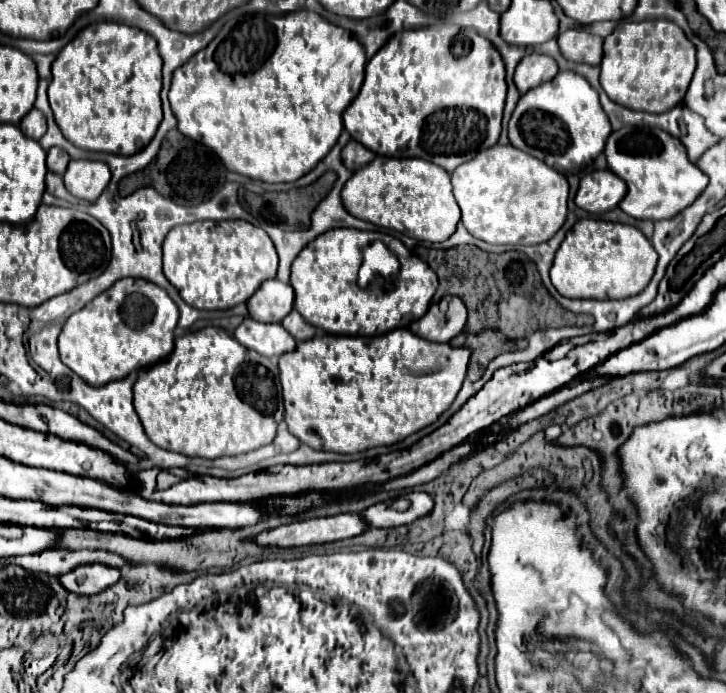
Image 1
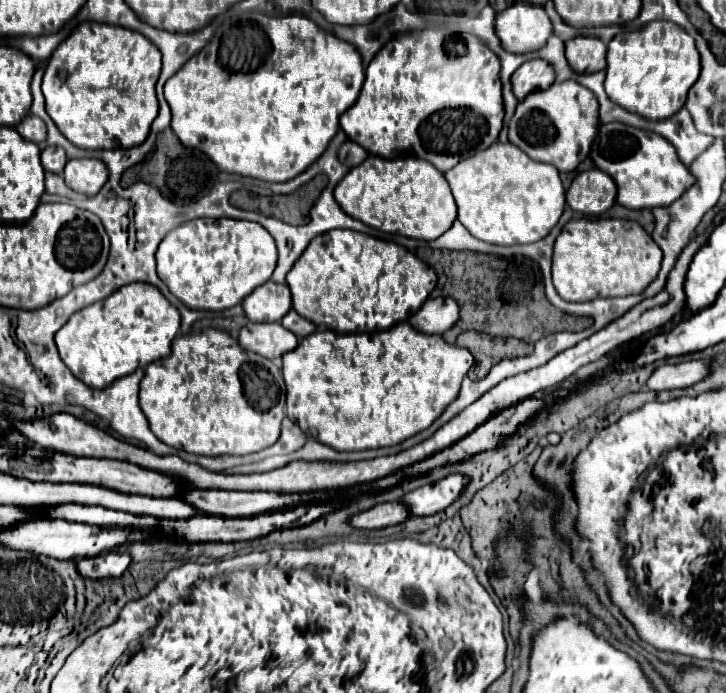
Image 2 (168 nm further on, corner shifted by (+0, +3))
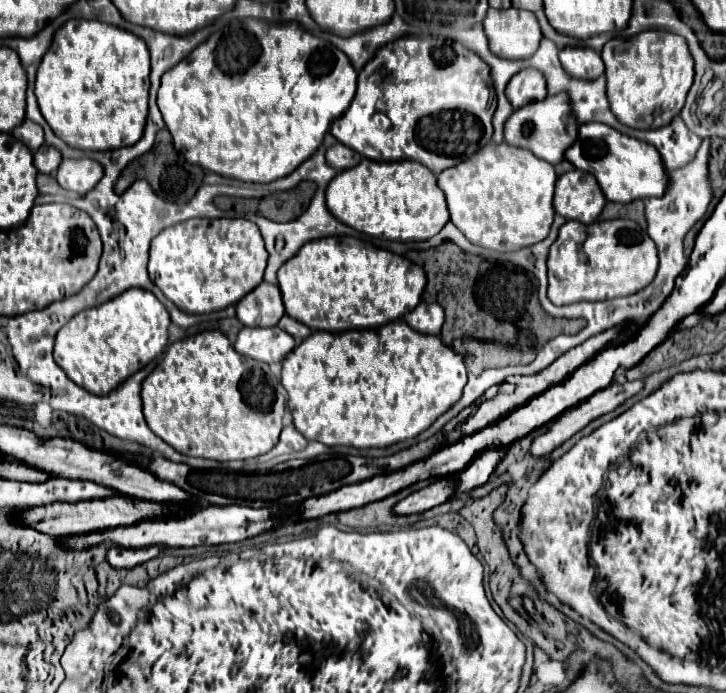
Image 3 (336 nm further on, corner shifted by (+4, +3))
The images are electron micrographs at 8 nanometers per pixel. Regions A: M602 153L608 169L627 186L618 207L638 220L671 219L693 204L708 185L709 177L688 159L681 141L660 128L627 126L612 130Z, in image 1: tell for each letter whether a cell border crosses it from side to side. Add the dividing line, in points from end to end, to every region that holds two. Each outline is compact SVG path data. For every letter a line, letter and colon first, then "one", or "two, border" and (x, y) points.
A: one

